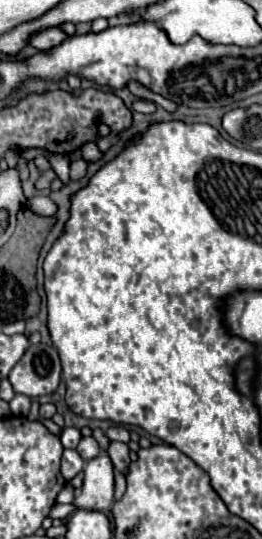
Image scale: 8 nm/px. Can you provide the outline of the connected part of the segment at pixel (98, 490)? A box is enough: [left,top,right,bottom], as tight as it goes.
[75,453,115,511]

